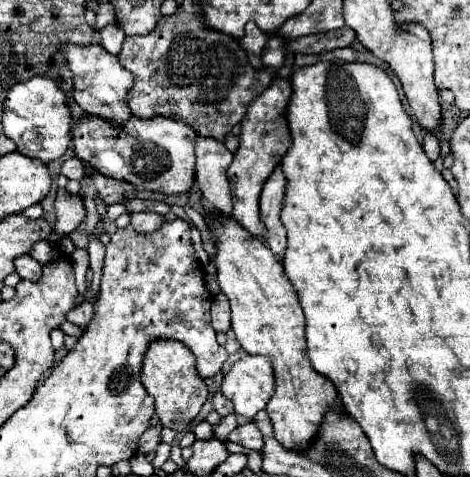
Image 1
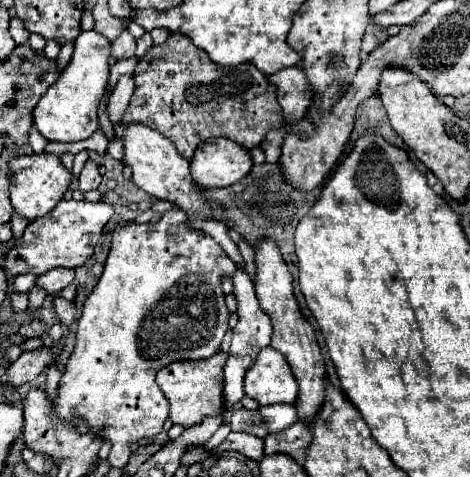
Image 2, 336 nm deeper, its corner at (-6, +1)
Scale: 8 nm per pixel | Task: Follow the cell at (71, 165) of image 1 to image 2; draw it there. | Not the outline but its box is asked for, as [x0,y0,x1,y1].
[78,160,102,192]

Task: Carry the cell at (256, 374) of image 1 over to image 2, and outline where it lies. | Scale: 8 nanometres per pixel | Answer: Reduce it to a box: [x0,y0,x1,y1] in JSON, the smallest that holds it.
[244,346,298,406]

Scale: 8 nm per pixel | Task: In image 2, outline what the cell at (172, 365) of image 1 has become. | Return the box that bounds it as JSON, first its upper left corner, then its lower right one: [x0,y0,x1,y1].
[156,350,226,428]

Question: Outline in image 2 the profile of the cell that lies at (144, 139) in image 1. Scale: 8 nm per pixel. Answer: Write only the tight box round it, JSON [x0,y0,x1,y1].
[192,138,252,188]

